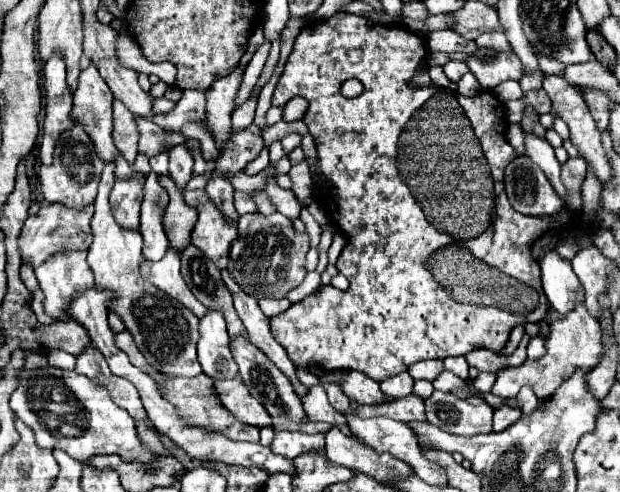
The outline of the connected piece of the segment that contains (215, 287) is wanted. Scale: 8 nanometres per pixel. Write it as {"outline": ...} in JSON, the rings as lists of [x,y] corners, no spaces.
{"outline":[[[189,245],[181,253],[181,275],[189,285],[191,293],[207,307],[223,313],[231,339],[247,335],[241,319],[235,313],[231,293],[221,281],[221,271],[211,263],[195,245]]]}

